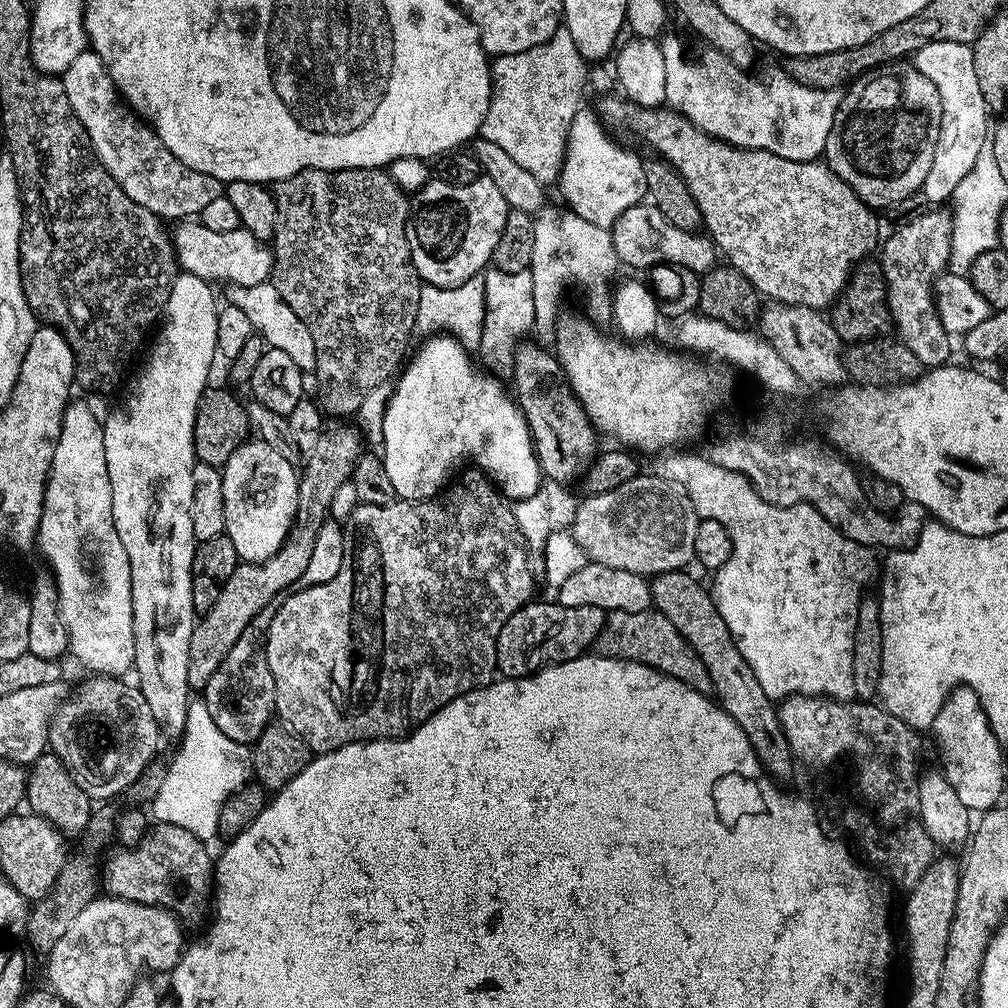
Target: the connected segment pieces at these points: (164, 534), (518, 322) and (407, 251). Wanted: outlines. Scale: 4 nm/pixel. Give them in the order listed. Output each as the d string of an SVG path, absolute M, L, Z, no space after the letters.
M181 271L177 275L170 286L170 298L159 325L160 337L157 338L156 345L144 364L144 373L140 376L144 384L157 384L160 388L168 389L156 392L153 396L148 392L134 393L121 408L113 407L104 423L106 470L110 478L114 530L118 530L126 558L130 558L135 679L146 702L150 702L150 710L161 729L175 738L183 736L184 728L189 723L188 655L190 634L198 619L192 601L192 563L198 541L194 538L190 506L194 498L194 466L198 462L195 454L195 416L199 399L210 384L208 375L212 372L212 359L217 359L218 356L216 343L220 308L216 304L212 288L209 281L189 272Z
M490 268L483 277L486 317L483 318L483 334L478 352L484 355L483 363L490 364L493 368L491 371L497 377L508 378L514 370L514 348L517 342L535 327L533 274L530 270L508 274Z
M307 168L285 180L277 180L274 184L276 197L276 234L274 237L274 255L272 258L272 275L270 282L282 294L282 298L306 322L306 330L310 330L310 338L314 338L316 351L316 379L315 399L321 409L330 417L355 417L366 394L382 382L397 375L398 369L405 363L404 351L408 348L408 339L416 332L416 319L418 318L418 298L422 281L416 272L417 261L412 260L414 246L406 238L408 225L408 210L410 207L409 193L403 192L394 182L391 171L383 168L337 168L335 172L327 172L324 168Z

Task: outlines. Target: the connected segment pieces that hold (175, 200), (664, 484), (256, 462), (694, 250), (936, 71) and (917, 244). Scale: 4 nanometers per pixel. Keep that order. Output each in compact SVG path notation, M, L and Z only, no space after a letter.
M86 51L78 54L74 58L74 63L62 73L66 98L70 98L70 106L78 118L78 122L84 128L84 134L88 137L88 143L92 145L92 151L99 156L104 163L108 173L115 178L122 190L134 202L140 206L146 206L156 216L163 218L165 221L175 222L183 221L185 218L199 217L202 210L206 210L209 202L214 202L214 198L225 195L225 181L214 178L210 174L202 174L198 170L190 170L158 138L158 134L149 124L145 124L127 104L124 103L124 97L114 86L102 58L94 51Z
M641 474L614 490L585 495L572 516L570 531L591 563L630 570L645 578L687 569L694 560L694 530L698 519L682 486L666 477Z
M249 438L239 445L222 467L222 502L226 502L224 535L234 542L234 550L241 561L261 564L266 558L278 554L284 545L298 510L300 478L293 461L287 460L274 446L266 446L259 438Z
M641 202L630 206L630 210L622 213L612 223L610 229L614 250L618 254L621 265L629 264L632 268L647 270L656 264L677 264L686 266L686 270L697 274L708 272L717 267L718 249L712 237L699 231L683 232L674 226L674 222L666 222L662 210L658 210L650 202Z
M962 42L921 43L914 53L915 71L921 72L938 90L938 98L942 98L942 118L938 142L934 146L934 162L926 174L923 194L929 205L944 206L949 203L958 190L958 182L974 170L974 162L978 162L978 154L982 146L989 143L990 109L982 98L982 90L978 86L978 74L974 74L974 54L971 44Z
M925 210L921 216L907 220L905 224L893 227L893 232L883 241L884 253L878 256L880 268L888 280L888 309L892 315L895 335L904 343L906 350L914 353L914 358L925 369L939 368L951 361L953 337L942 326L938 318L934 281L949 267L952 258L952 213L948 210Z

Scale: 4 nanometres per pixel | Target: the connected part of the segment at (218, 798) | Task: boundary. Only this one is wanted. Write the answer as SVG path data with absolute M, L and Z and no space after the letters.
M207 710L204 712L204 748L188 748L184 756L173 755L170 762L161 789L151 801L151 815L161 824L182 826L182 830L190 830L199 840L211 841L211 836L218 832L222 802L249 783L253 775L249 749L226 738L226 734L214 726L214 719Z

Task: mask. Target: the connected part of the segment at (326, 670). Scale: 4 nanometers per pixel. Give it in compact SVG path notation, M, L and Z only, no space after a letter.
M479 470L459 473L439 494L429 500L395 499L390 504L374 506L359 503L348 520L343 521L344 553L342 570L321 584L310 586L286 599L270 622L266 634L266 662L276 679L276 716L287 724L313 753L333 752L347 744L362 744L369 740L390 740L403 737L424 723L442 706L456 696L493 683L496 667L496 643L502 626L520 608L533 599L532 564L528 561L530 549L518 530L512 513L512 504L499 488Z

